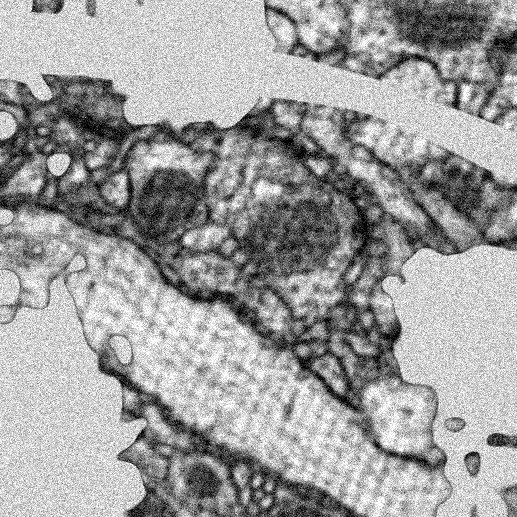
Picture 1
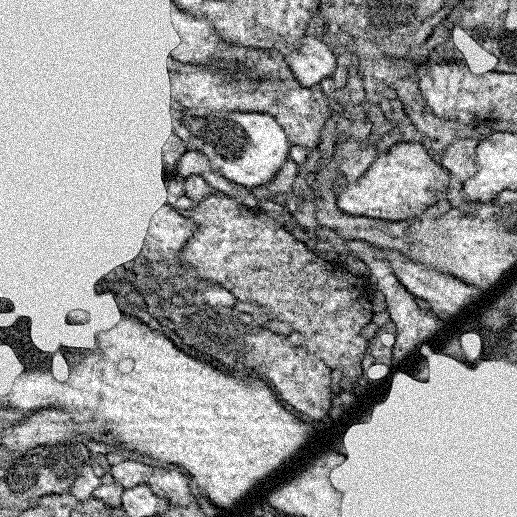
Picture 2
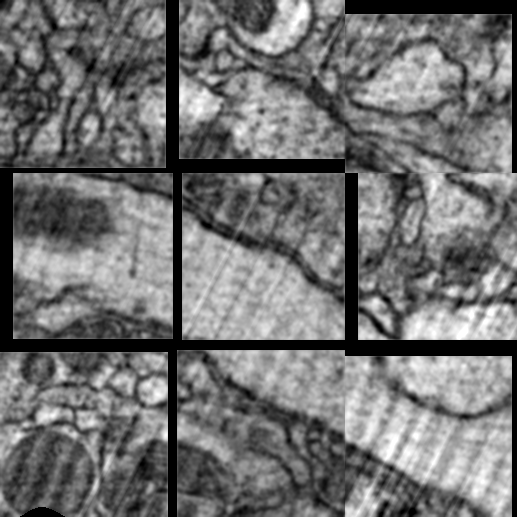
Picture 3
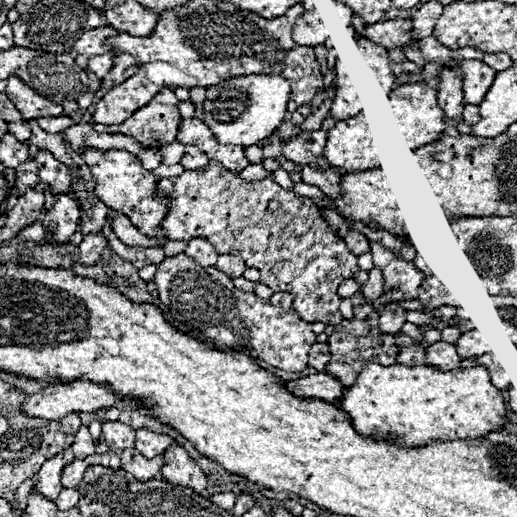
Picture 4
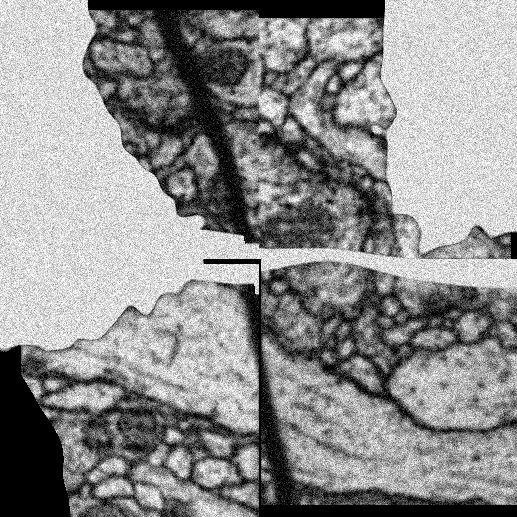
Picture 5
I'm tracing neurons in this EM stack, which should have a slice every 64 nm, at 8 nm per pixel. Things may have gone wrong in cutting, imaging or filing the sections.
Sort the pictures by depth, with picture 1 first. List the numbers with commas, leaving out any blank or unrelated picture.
1, 5, 3, 2, 4

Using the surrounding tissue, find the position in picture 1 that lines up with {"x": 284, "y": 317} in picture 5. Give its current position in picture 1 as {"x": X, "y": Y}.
{"x": 265, "y": 309}

